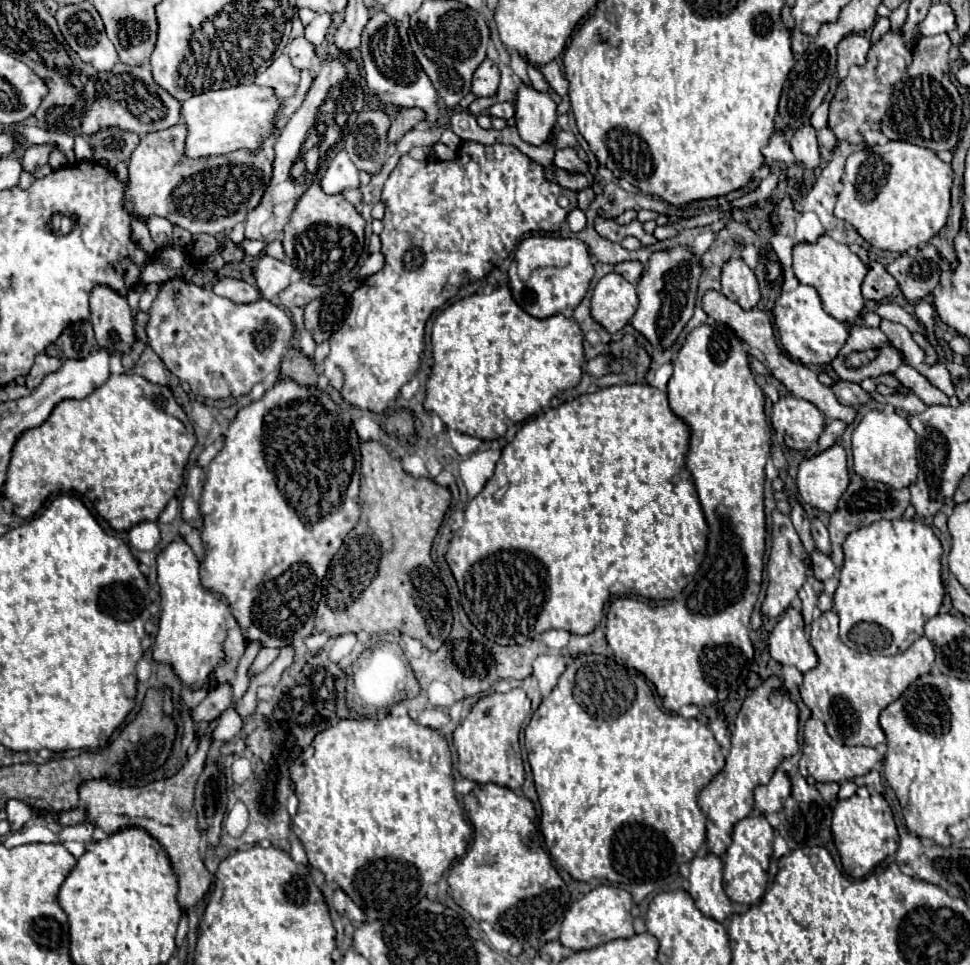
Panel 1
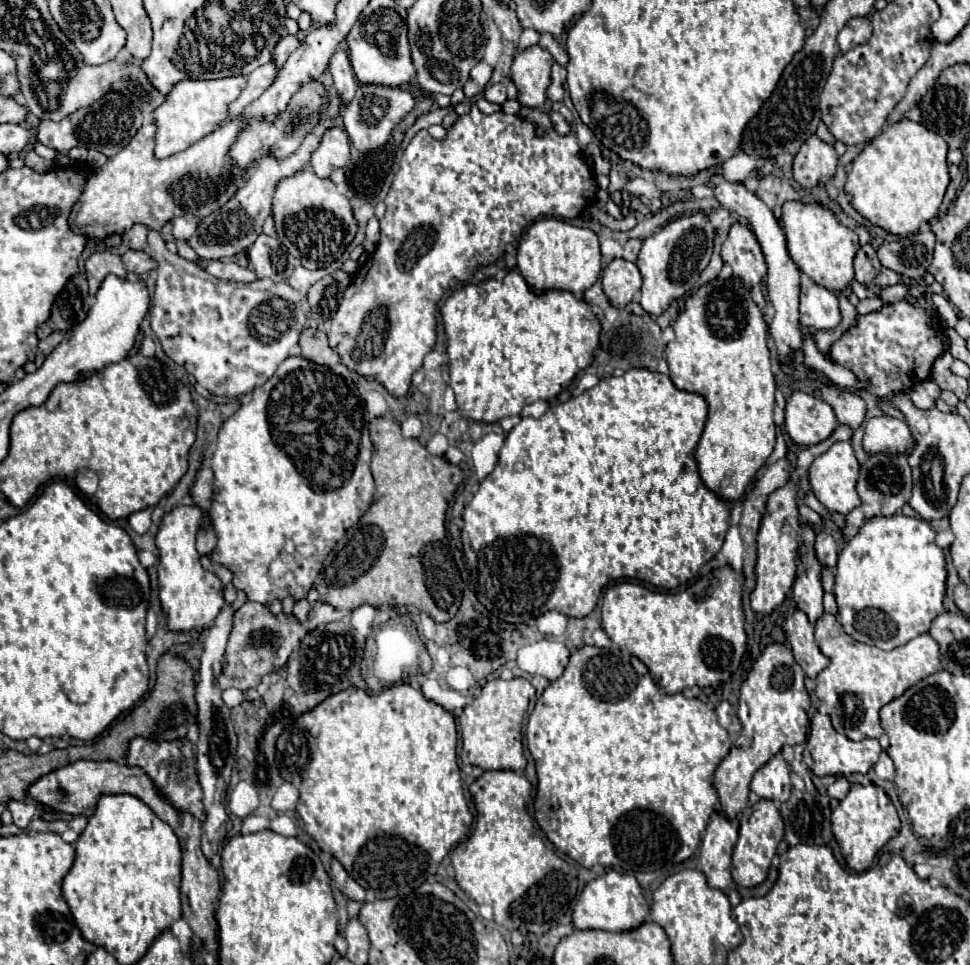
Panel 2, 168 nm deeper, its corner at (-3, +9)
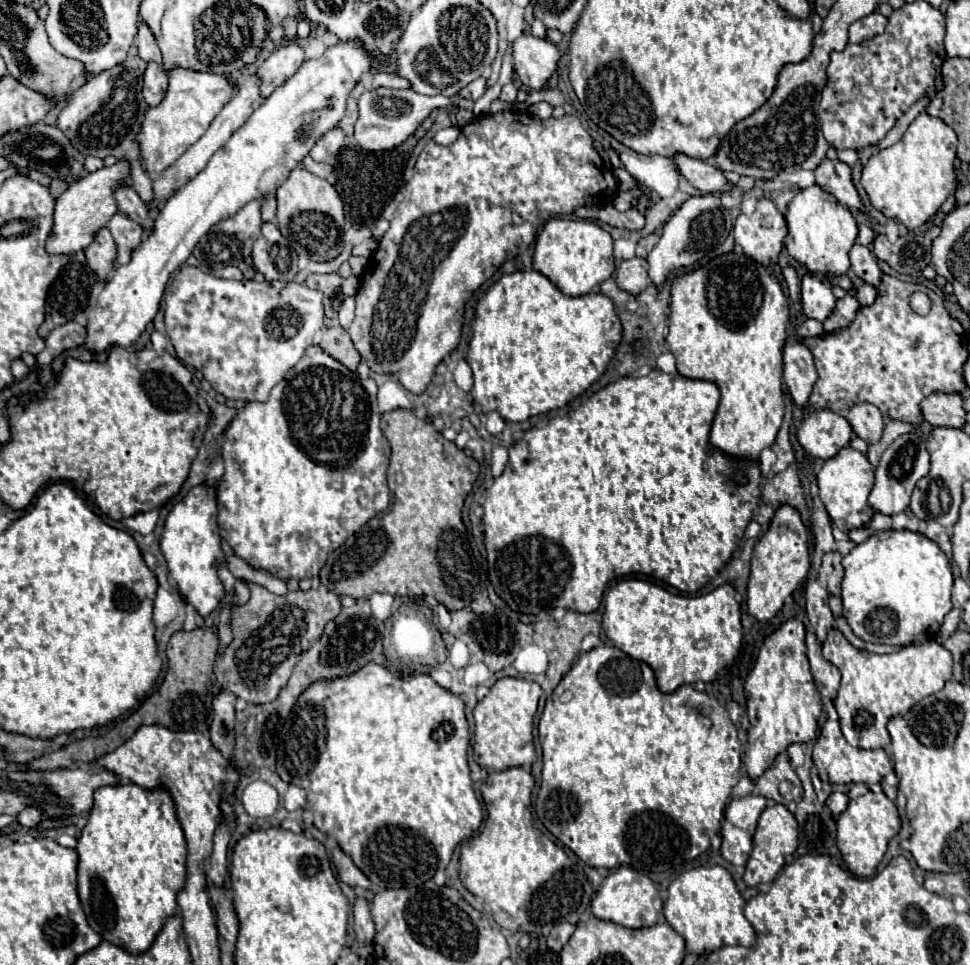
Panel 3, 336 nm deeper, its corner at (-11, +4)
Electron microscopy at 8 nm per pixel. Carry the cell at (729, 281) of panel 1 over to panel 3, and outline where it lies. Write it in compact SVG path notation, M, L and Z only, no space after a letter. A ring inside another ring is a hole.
M760 198L756 204L756 210L746 216L740 214L734 222L734 240L736 244L740 244L744 248L744 254L754 258L760 264L776 264L778 262L778 254L784 246L784 238L786 238L788 230L786 230L786 220L782 216L782 212L778 210L778 206L770 200L770 198Z

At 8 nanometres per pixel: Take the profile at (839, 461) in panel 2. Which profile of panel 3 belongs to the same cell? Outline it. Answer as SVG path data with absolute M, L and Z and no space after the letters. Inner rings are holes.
M844 448L836 458L826 460L826 464L822 466L822 470L816 476L816 482L820 488L820 498L828 510L834 526L838 526L840 530L848 532L848 530L860 528L874 516L872 506L868 506L868 494L874 486L874 468L864 454L860 454L852 448Z

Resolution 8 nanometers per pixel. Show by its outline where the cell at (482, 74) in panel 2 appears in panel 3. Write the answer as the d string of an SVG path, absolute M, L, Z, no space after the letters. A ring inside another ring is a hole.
M476 78L476 80L470 82L466 88L462 88L462 90L458 92L458 96L470 98L470 100L478 100L478 98L484 94L484 90L486 90L486 80L484 80L484 78Z

